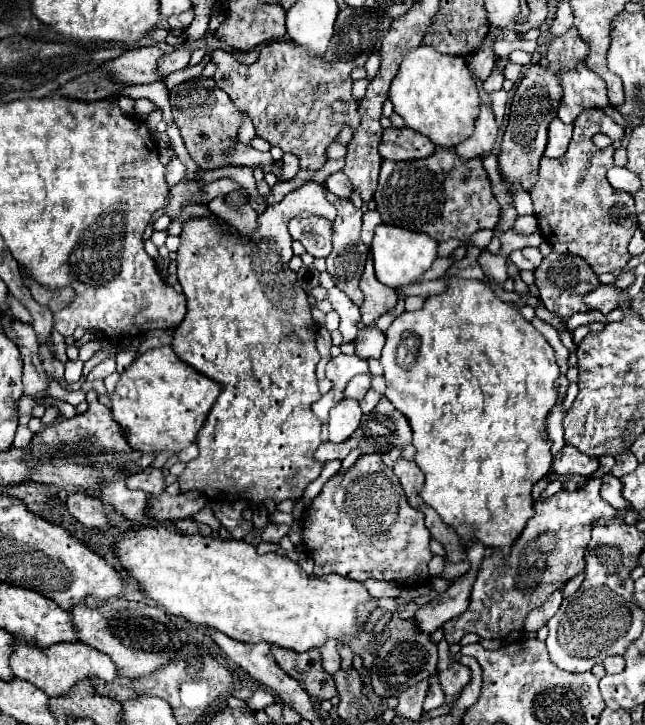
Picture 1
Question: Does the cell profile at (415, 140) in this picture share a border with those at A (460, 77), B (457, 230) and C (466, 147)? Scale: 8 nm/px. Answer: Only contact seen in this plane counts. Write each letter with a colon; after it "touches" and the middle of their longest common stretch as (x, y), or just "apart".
A: touches (422, 134)
B: touches (411, 159)
C: apart

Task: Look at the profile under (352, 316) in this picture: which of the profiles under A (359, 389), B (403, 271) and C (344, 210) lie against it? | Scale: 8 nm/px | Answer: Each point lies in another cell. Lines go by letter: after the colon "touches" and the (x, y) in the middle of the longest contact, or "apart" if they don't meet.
A: apart
B: apart
C: touches (347, 295)

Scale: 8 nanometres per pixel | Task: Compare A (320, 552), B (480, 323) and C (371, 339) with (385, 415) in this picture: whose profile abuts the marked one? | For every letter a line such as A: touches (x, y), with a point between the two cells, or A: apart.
A: touches (372, 453)
B: touches (403, 414)
C: apart

